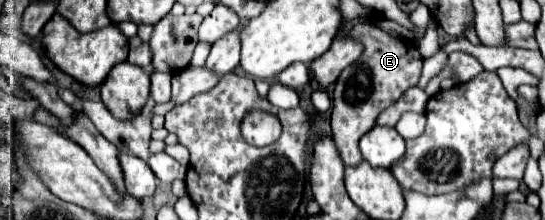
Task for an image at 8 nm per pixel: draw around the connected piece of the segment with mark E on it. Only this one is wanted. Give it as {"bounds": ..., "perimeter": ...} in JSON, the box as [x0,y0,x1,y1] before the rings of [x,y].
{"bounds":[331,21,423,165],"perimeter":[[[361,21],[353,25],[349,37],[363,45],[361,57],[343,69],[335,83],[333,91],[333,109],[331,109],[331,135],[337,143],[337,149],[345,165],[357,165],[363,161],[359,151],[359,139],[373,129],[379,113],[391,107],[409,87],[415,87],[421,75],[423,57],[417,51],[415,41],[399,39],[375,27],[371,21]]]}

